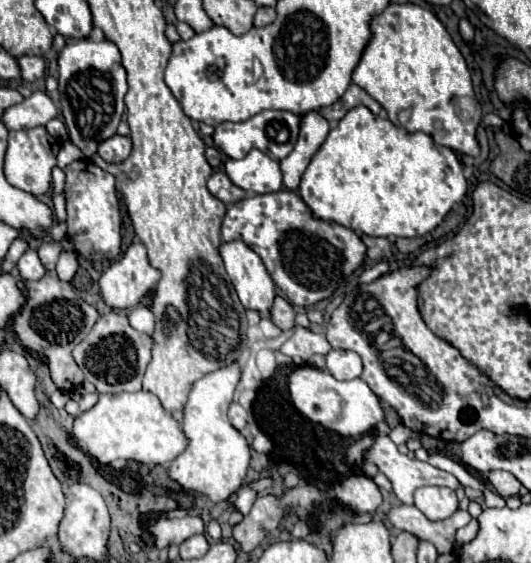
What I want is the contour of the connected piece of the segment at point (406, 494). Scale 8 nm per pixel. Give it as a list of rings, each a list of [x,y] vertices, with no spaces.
[[[374,433],[374,443],[370,445],[370,449],[364,451],[364,461],[366,463],[372,463],[378,467],[380,473],[384,473],[388,477],[388,481],[392,483],[392,489],[396,493],[396,497],[404,503],[404,505],[412,505],[414,499],[414,491],[418,487],[426,487],[426,485],[440,485],[440,487],[450,487],[450,489],[456,489],[460,483],[454,475],[446,473],[446,471],[440,471],[436,467],[432,467],[430,463],[424,463],[424,461],[418,461],[418,459],[408,459],[406,455],[402,455],[398,451],[398,447],[390,441],[388,435],[378,435]]]

